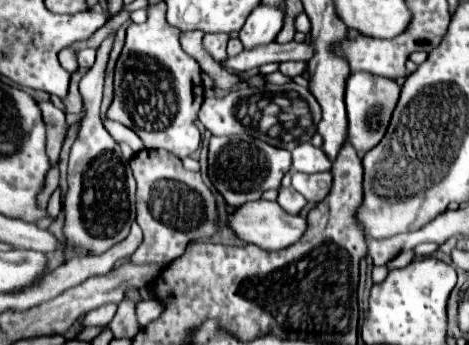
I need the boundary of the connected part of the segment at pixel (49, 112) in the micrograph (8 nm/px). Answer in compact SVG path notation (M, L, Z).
M40 102L38 106L42 108L42 116L44 116L46 126L48 126L46 150L50 152L50 160L52 160L52 166L54 166L56 160L58 160L58 154L62 150L64 138L66 138L66 116L52 102Z

